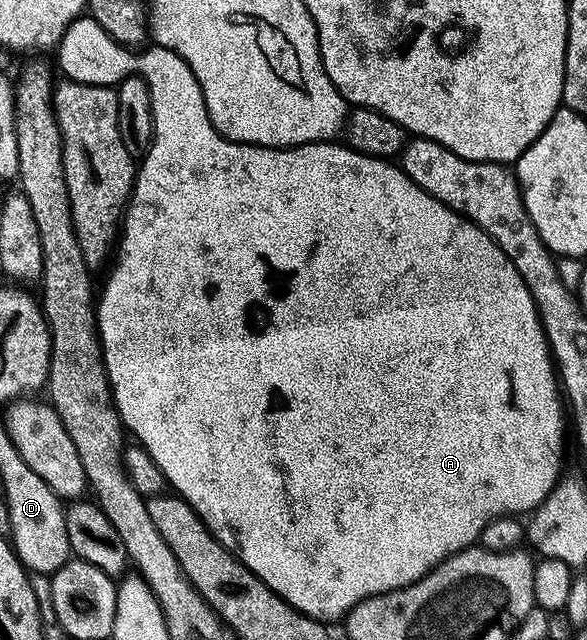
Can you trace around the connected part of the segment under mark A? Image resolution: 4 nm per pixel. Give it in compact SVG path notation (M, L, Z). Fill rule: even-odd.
M80 16L80 17L78 17L78 18L74 18L74 19L73 19L73 21L71 21L71 23L69 23L69 24L68 24L68 26L67 26L67 27L66 27L66 28L65 28L65 32L64 32L64 33L63 33L63 35L62 35L62 36L61 36L61 40L60 40L60 41L59 41L59 44L58 44L58 47L57 47L57 55L58 55L58 54L59 54L59 66L60 66L60 68L61 68L61 69L63 69L63 70L64 70L64 72L65 72L65 73L67 73L67 74L64 74L64 75L66 75L66 77L67 77L67 78L68 78L68 79L71 79L71 80L82 80L82 81L84 81L84 82L93 82L93 83L95 83L95 85L96 85L96 86L110 86L110 87L114 87L114 86L115 86L115 85L116 85L116 84L118 84L118 83L120 83L120 82L122 82L122 81L123 81L123 79L125 79L125 78L130 78L130 77L132 77L132 76L135 76L135 75L138 75L138 77L140 77L140 78L143 78L143 79L144 79L144 80L145 80L145 84L149 84L149 92L150 92L150 93L151 93L151 103L152 103L152 104L153 104L153 120L154 120L154 121L155 121L155 139L154 139L154 140L152 140L152 141L151 141L151 147L149 147L149 148L148 148L148 150L147 150L147 153L146 153L146 154L144 154L144 155L142 155L142 158L141 158L141 161L140 161L140 162L139 162L139 163L138 163L138 166L137 166L137 173L136 173L136 176L135 176L135 187L133 187L133 189L132 189L132 190L131 190L131 201L130 201L130 202L128 202L128 203L127 203L127 208L126 208L126 211L125 211L125 213L124 213L124 215L123 215L123 217L122 217L122 219L121 219L121 233L120 233L120 234L119 234L119 235L118 235L118 238L117 238L117 249L116 249L116 250L115 250L115 251L114 251L114 254L113 254L113 261L112 261L112 262L111 262L111 263L110 263L110 266L111 266L111 265L112 265L112 266L111 266L111 275L109 275L109 276L108 276L108 278L107 278L107 283L105 283L105 284L104 284L104 286L103 286L103 291L102 291L102 290L101 290L101 289L100 289L100 290L99 290L99 291L98 291L98 294L97 294L97 305L96 305L96 307L95 307L95 325L96 325L96 326L98 326L98 328L99 328L99 342L100 342L100 344L101 344L101 345L102 345L102 346L103 346L103 363L104 363L104 364L105 364L105 372L106 372L106 373L107 373L107 379L108 379L108 380L109 380L109 384L110 384L110 385L111 385L111 399L113 399L113 401L114 401L114 402L115 402L115 407L116 407L116 408L117 408L117 412L118 412L118 413L119 413L119 418L120 418L120 420L121 420L121 421L122 421L122 422L123 422L123 424L124 424L124 427L125 427L125 430L126 430L126 433L127 433L127 434L128 434L128 435L130 435L130 437L131 437L131 434L132 434L132 436L133 436L133 437L135 437L135 438L132 438L132 439L134 439L134 441L135 441L135 442L136 442L136 443L138 443L138 445L140 445L140 446L142 446L142 447L143 447L143 449L144 449L144 450L147 450L147 451L148 451L148 452L149 452L149 456L150 456L150 457L151 457L151 459L153 459L153 461L154 461L154 462L155 462L155 463L156 463L156 464L157 464L157 468L161 468L161 472L162 472L162 473L163 473L163 477L164 477L164 479L165 479L165 482L166 482L166 485L167 485L167 486L168 486L168 487L170 487L170 489L171 489L171 490L172 490L172 491L174 491L174 493L175 493L175 494L176 494L176 495L178 495L178 497L181 497L181 498L183 498L183 499L185 499L185 500L186 500L186 502L187 502L187 503L188 503L188 504L190 504L190 506L191 506L191 507L192 507L192 508L193 508L193 512L194 512L194 513L195 513L195 515L196 515L196 516L198 516L198 517L199 517L199 518L200 518L200 520L202 520L202 522L204 522L204 524L206 524L206 525L207 525L207 527L208 527L208 528L209 528L209 532L210 532L210 533L211 533L211 534L212 534L212 535L213 535L213 537L214 537L214 538L216 538L216 540L218 540L218 541L219 541L219 543L220 543L220 544L221 544L221 545L223 545L223 547L224 547L224 548L226 548L226 549L227 549L227 550L230 550L230 551L231 551L231 553L232 553L232 554L234 554L234 555L236 555L236 556L237 556L237 557L238 557L238 559L239 559L239 561L240 561L240 562L243 562L243 563L244 563L244 564L245 564L245 568L249 568L249 569L250 569L250 570L252 570L252 571L253 571L253 572L254 572L254 573L255 573L255 575L256 575L256 576L257 576L257 577L258 577L258 578L260 578L260 580L262 580L262 581L263 581L263 583L264 583L264 584L265 584L265 585L267 585L267 586L268 586L268 588L270 588L270 590L272 590L272 591L273 591L273 592L277 592L277 596L281 596L281 600L285 600L285 601L286 601L286 602L288 602L288 603L289 603L289 605L290 605L290 606L292 606L292 607L293 607L293 608L297 608L297 609L298 609L298 610L299 610L299 611L301 611L301 613L302 613L302 614L304 614L304 615L305 615L305 616L309 616L309 617L310 617L310 618L316 618L316 620L317 620L317 621L319 621L319 622L322 622L322 623L324 623L324 624L332 624L332 623L331 623L331 622L335 622L335 621L337 621L337 620L338 620L338 618L339 618L339 621L340 621L340 620L343 620L343 619L346 619L346 616L347 616L347 614L348 614L348 612L350 612L350 611L351 611L351 609L352 609L352 608L353 608L353 607L354 607L354 606L356 606L356 604L358 604L358 603L359 603L359 602L360 602L360 601L361 601L361 600L365 600L365 599L366 599L366 598L369 598L369 597L371 597L371 595L372 595L372 594L384 594L384 593L385 593L385 592L389 592L389 591L390 591L390 590L400 590L400 589L401 589L401 588L405 588L405 587L406 587L406 586L408 586L408 585L409 585L409 584L413 584L413 583L414 583L414 582L416 582L416 581L417 581L417 580L421 580L421 579L422 579L422 578L424 578L424 577L425 577L425 576L426 576L426 575L427 575L427 574L428 574L428 572L430 572L430 570L432 570L432 569L433 569L433 568L437 568L437 567L438 567L438 566L439 566L439 565L440 565L440 564L441 564L441 563L442 563L442 562L444 562L444 561L445 561L445 559L446 559L446 558L448 558L448 557L449 557L449 556L453 556L453 555L454 555L454 554L456 554L456 553L457 553L457 552L461 552L461 551L462 551L462 550L465 550L465 549L467 549L467 547L468 547L468 546L473 546L473 545L476 545L476 543L478 543L478 541L479 541L479 537L480 537L480 536L481 536L481 532L482 532L482 531L483 531L483 529L484 529L484 528L485 528L485 524L489 524L489 523L490 523L490 522L492 522L492 521L493 521L493 520L497 520L497 519L498 519L498 518L506 518L506 517L508 517L508 516L519 516L519 515L522 515L522 513L521 513L521 512L522 512L522 510L527 510L527 511L526 511L526 512L531 512L531 511L534 511L534 509L535 509L535 507L536 507L536 506L540 506L540 504L541 504L541 503L543 503L543 502L544 502L544 501L545 501L545 499L547 499L547 497L548 497L548 496L549 496L549 492L550 492L550 491L551 491L551 489L553 489L553 487L555 487L555 484L556 484L556 482L558 482L558 481L559 481L559 479L560 479L560 477L561 477L561 475L562 475L562 474L563 474L563 473L564 473L564 470L563 470L563 414L564 414L564 418L565 418L565 402L564 402L564 399L563 399L563 398L562 398L562 397L561 397L561 382L560 382L560 379L559 379L559 378L558 378L558 377L557 377L557 367L556 367L556 365L555 365L555 363L554 363L554 361L553 361L553 359L552 359L552 356L551 356L551 347L550 347L550 346L548 346L548 344L547 344L547 337L546 337L546 336L545 336L545 332L544 332L544 331L543 331L543 324L542 324L542 322L540 322L540 321L539 321L539 310L538 310L538 308L536 308L536 307L535 307L535 301L534 301L534 300L533 300L533 296L532 296L532 295L531 295L531 293L530 293L530 292L529 292L529 288L528 288L528 287L527 287L527 285L526 285L526 284L525 284L525 280L524 280L524 279L523 279L523 277L522 277L522 276L521 276L521 272L517 272L517 268L516 268L516 267L515 267L515 266L514 266L514 265L513 265L513 263L512 263L512 262L511 262L511 261L510 261L510 260L509 260L509 256L508 256L508 255L507 255L507 253L505 253L505 252L504 252L504 250L503 250L503 249L501 249L501 248L500 248L500 247L499 247L499 245L497 245L497 243L496 243L496 242L495 242L495 241L493 241L493 239L491 239L491 237L489 237L489 236L488 236L488 235L487 235L487 234L486 234L486 233L485 233L485 232L484 232L484 231L483 231L483 229L481 229L481 227L479 227L479 226L474 226L474 225L473 225L473 224L472 224L472 222L469 222L469 221L467 221L467 219L466 219L466 217L464 217L464 215L462 215L462 214L458 214L458 213L457 213L457 212L456 212L456 210L450 210L450 208L449 208L449 207L448 207L448 206L447 206L447 205L445 205L445 204L444 204L444 202L442 202L442 201L441 201L441 200L437 200L437 199L436 199L436 198L434 198L434 197L433 197L433 195L432 195L432 194L430 194L430 193L429 193L429 192L425 192L425 191L424 191L424 190L423 190L423 189L422 189L422 188L420 188L420 186L418 186L418 184L416 184L416 182L414 182L414 181L413 181L413 180L409 180L409 176L408 176L408 175L407 175L407 173L406 173L406 172L405 172L405 171L403 171L403 170L402 170L402 168L400 168L400 167L399 167L399 166L398 166L398 165L396 165L396 163L395 163L395 166L394 166L394 164L393 164L393 163L394 163L394 161L391 161L391 160L388 160L388 159L386 159L386 158L381 158L381 157L378 157L378 156L376 156L376 155L373 155L373 154L365 154L365 153L362 153L362 152L360 152L360 151L357 151L357 150L352 150L352 149L351 149L351 147L350 147L350 146L348 146L348 145L346 145L346 144L340 144L340 146L338 146L338 144L337 144L337 143L338 143L338 141L335 141L335 140L332 140L332 141L329 141L329 142L310 142L310 143L309 143L309 144L301 144L301 145L300 145L300 146L254 146L254 145L253 145L253 144L249 144L249 143L248 143L248 142L234 142L234 141L233 141L233 140L229 140L229 139L228 139L228 138L225 138L225 137L223 137L223 135L222 135L222 134L219 134L219 133L218 133L218 132L217 132L217 128L216 128L216 127L215 127L215 126L214 126L214 124L213 124L213 123L211 123L211 121L210 121L210 120L209 120L209 116L208 116L208 115L207 115L207 110L206 110L206 109L205 109L205 107L204 107L204 106L203 106L203 93L202 93L202 92L201 92L201 84L197 84L197 76L193 76L193 72L192 72L192 71L191 71L191 69L190 69L190 68L189 68L189 64L185 64L185 60L181 60L181 56L177 56L177 52L173 52L173 51L172 51L172 50L170 50L170 49L169 49L169 48L165 48L165 47L164 47L164 46L156 46L156 45L154 45L154 44L151 44L151 45L148 45L148 46L147 46L147 47L146 47L146 48L143 48L143 49L140 49L140 50L139 50L139 51L138 51L138 52L136 52L136 51L135 51L135 50L134 50L134 49L131 49L131 48L124 48L124 47L122 47L122 46L120 46L120 45L119 45L119 43L118 43L118 42L115 42L115 41L114 41L114 40L113 40L113 39L111 39L111 38L110 38L110 36L108 36L108 35L107 35L107 34L106 34L106 32L104 32L104 31L103 31L103 30L102 30L102 29L101 29L101 28L100 28L100 26L98 26L98 24L96 24L96 22L95 22L95 21L93 21L93 19L91 19L91 18L90 18L90 17L89 17L89 16Z

